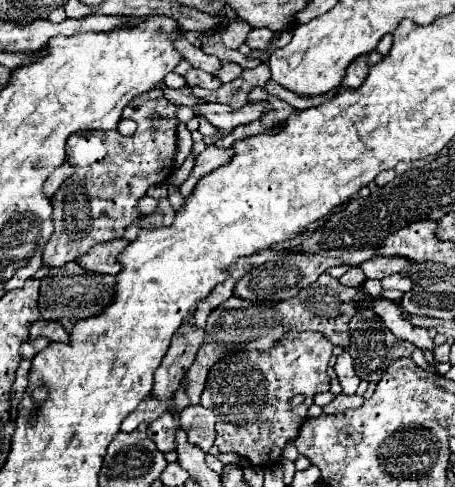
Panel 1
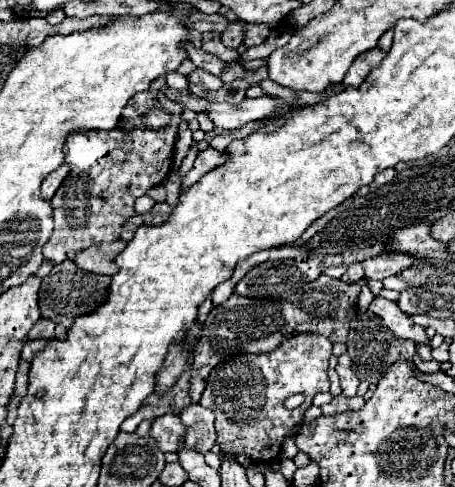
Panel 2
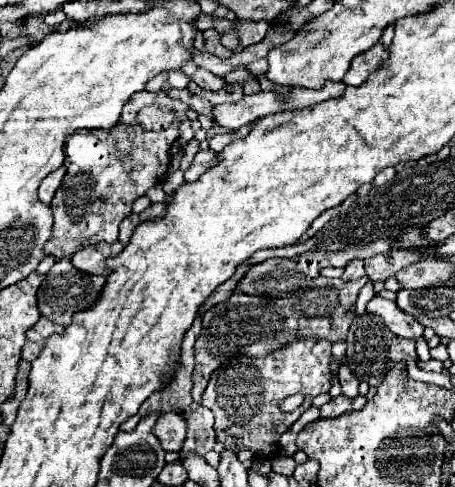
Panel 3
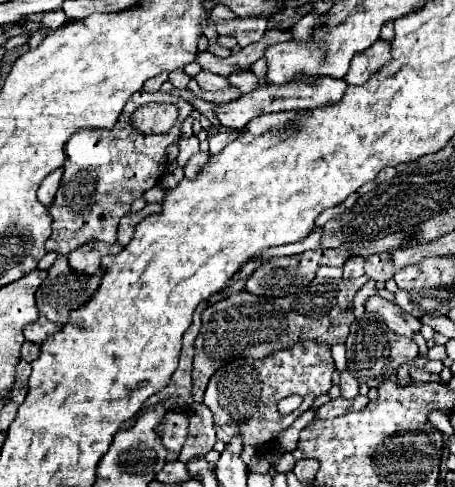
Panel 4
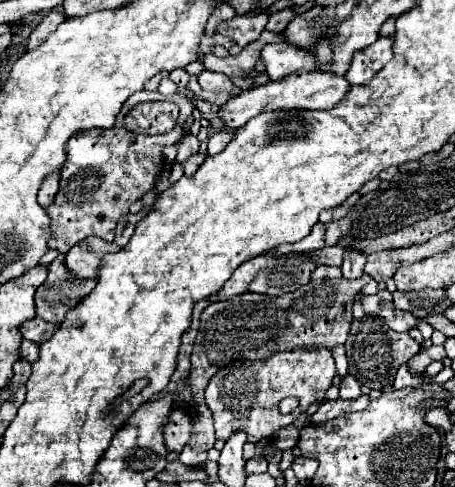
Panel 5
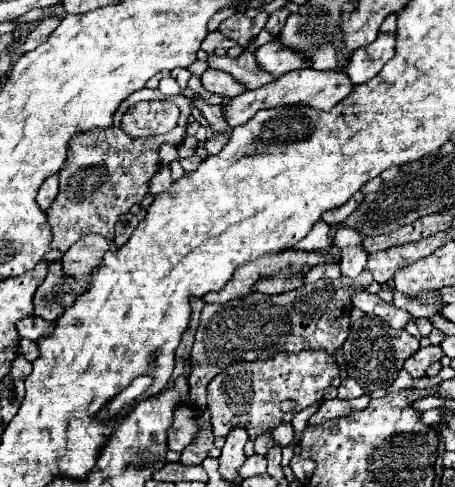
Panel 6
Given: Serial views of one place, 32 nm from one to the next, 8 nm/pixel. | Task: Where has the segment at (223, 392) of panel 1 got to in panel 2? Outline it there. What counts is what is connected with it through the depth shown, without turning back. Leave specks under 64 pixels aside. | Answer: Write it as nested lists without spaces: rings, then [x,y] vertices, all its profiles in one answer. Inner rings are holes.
[[[294,334],[268,354],[238,354],[230,358],[228,362],[220,362],[210,372],[206,390],[200,400],[202,406],[210,408],[216,414],[216,434],[218,434],[216,444],[220,446],[220,450],[228,454],[230,452],[246,454],[256,464],[278,460],[284,438],[294,434],[294,428],[302,422],[304,412],[312,406],[312,398],[318,392],[330,390],[330,380],[328,380],[330,356],[332,356],[332,342],[328,338],[316,336],[316,334]],[[294,394],[304,394],[306,400],[298,408],[286,410],[284,400]]]

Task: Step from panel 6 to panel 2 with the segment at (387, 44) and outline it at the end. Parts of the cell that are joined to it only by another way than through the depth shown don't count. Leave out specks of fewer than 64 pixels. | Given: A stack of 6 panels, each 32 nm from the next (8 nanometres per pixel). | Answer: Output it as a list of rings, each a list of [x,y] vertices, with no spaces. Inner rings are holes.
[[[374,48],[374,50],[368,50],[368,52],[360,54],[360,56],[352,62],[352,66],[348,68],[342,84],[344,84],[344,86],[358,88],[358,86],[366,80],[366,76],[370,74],[370,70],[372,70],[374,66],[378,66],[384,58],[386,58],[386,52],[382,52],[380,48]]]

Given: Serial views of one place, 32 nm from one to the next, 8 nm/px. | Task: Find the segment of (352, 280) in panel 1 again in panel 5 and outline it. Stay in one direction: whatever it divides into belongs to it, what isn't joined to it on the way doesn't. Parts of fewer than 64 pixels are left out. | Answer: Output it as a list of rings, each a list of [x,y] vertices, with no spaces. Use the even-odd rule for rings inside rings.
[[[348,250],[344,256],[344,264],[342,264],[344,278],[358,278],[360,274],[364,274],[364,264],[366,264],[364,254],[360,254],[356,250]]]

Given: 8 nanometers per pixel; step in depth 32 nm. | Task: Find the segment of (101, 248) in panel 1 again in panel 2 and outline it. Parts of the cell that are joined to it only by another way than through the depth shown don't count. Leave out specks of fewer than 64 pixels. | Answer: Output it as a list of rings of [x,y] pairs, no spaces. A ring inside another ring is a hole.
[[[116,240],[110,244],[96,244],[90,246],[88,250],[80,252],[80,256],[74,258],[74,262],[84,268],[86,272],[94,272],[94,274],[116,274],[116,264],[112,264],[112,260],[126,248],[126,242]]]

